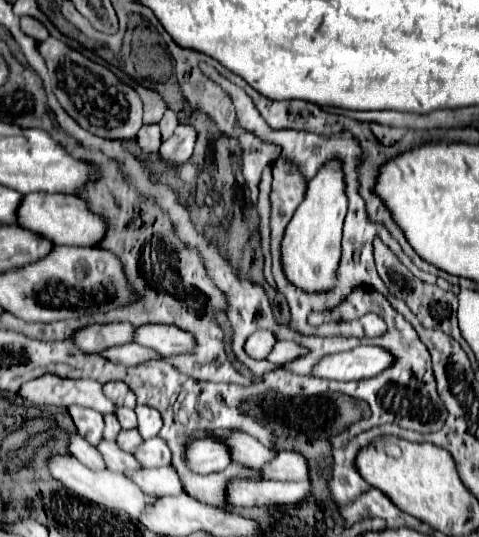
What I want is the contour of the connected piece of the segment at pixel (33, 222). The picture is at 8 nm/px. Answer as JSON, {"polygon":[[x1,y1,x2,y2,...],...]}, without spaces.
{"polygon":[[26,194,16,210,18,224,24,230,32,230,34,234,44,234,54,244,66,246,96,246,106,234,106,222,102,216,86,210,86,204,76,196,66,194]]}

